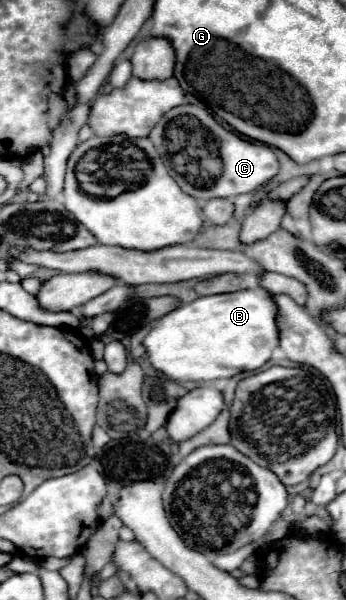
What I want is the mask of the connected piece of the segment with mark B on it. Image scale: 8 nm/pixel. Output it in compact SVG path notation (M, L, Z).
M263 288L197 298L150 323L150 332L143 340L145 358L157 372L163 372L169 380L175 382L209 382L217 378L231 378L241 372L253 372L269 360L271 350L279 342L275 312L275 302Z

